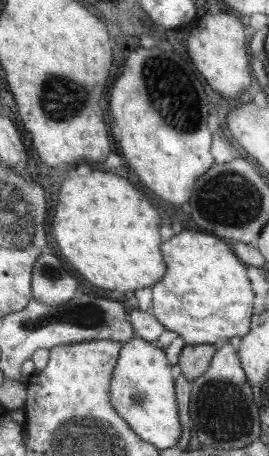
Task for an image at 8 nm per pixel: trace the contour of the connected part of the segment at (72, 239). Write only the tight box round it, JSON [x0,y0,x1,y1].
[53,167,165,292]

